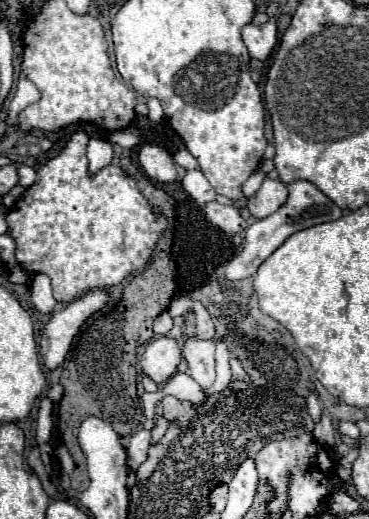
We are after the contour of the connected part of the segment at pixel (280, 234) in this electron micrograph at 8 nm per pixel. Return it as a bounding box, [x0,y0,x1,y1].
[224,180,342,282]

